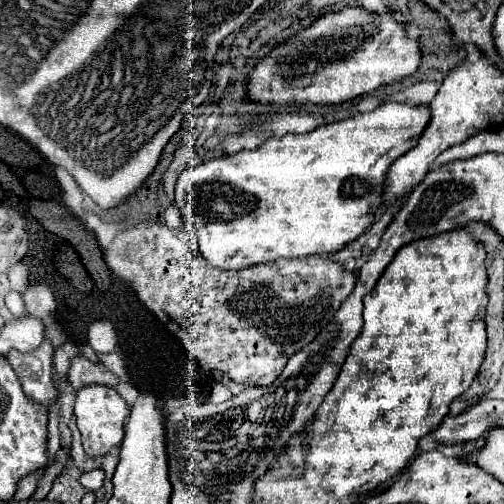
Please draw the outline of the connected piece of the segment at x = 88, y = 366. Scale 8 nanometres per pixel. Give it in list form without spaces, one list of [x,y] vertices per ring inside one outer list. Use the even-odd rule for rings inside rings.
[[[79,355],[79,357],[75,357],[71,361],[69,383],[75,389],[81,389],[81,387],[91,385],[91,383],[107,385],[107,387],[117,387],[119,385],[119,377],[113,375],[109,369],[105,369],[101,363],[91,363],[83,355]]]

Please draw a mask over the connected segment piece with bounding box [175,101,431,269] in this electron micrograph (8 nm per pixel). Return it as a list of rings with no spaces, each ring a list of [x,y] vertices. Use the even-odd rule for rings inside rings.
[[[387,101],[371,113],[321,125],[303,135],[271,137],[259,149],[243,149],[231,157],[217,157],[199,167],[185,169],[175,187],[175,207],[181,211],[187,227],[197,231],[205,259],[219,269],[241,269],[281,257],[341,251],[371,227],[375,211],[383,205],[381,197],[391,163],[417,145],[429,117],[429,105]]]

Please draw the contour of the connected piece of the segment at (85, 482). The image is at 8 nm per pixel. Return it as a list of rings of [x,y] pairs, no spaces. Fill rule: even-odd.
[[[93,469],[93,471],[89,471],[89,473],[81,473],[79,483],[81,483],[83,487],[87,487],[89,491],[97,491],[97,489],[103,485],[103,471],[101,471],[101,469]]]

